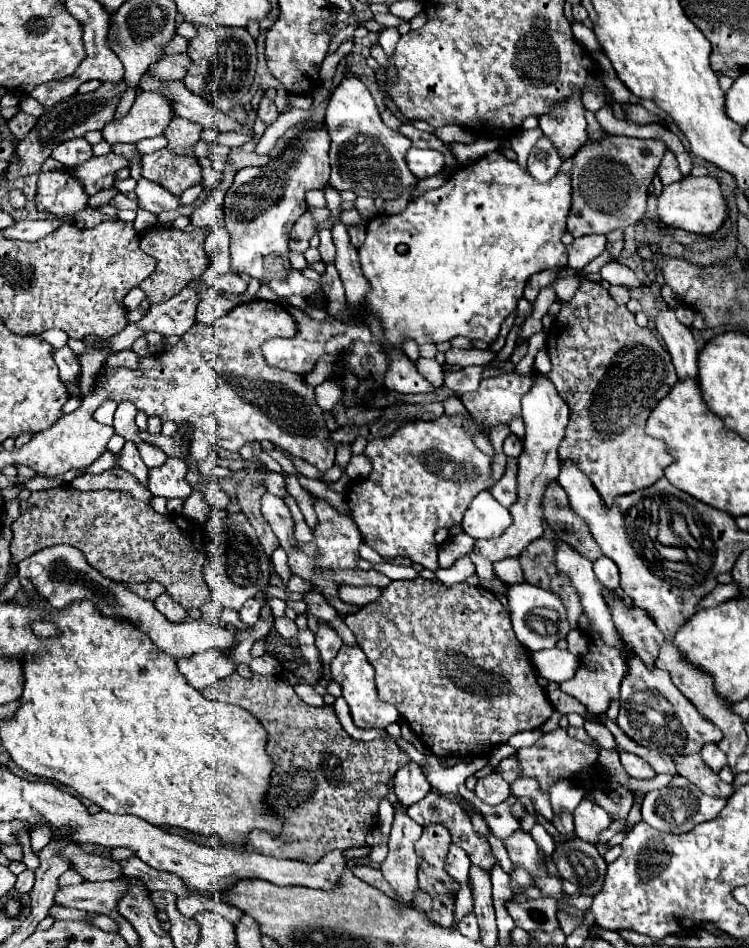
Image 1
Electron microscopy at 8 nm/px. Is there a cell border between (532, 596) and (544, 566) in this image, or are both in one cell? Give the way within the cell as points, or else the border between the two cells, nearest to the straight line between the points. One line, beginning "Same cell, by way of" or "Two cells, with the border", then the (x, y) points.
Two cells, with the border (526, 582), (543, 587), (543, 589), (548, 589), (561, 598), (572, 630)

